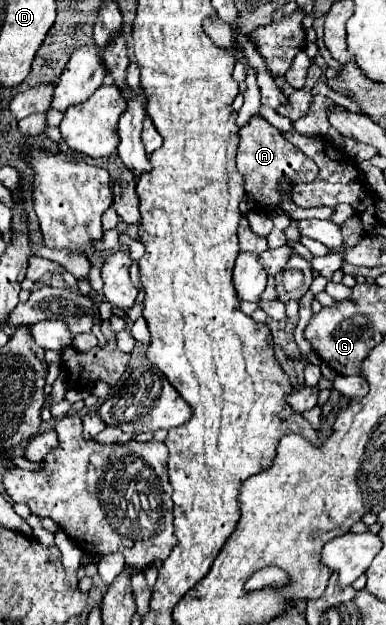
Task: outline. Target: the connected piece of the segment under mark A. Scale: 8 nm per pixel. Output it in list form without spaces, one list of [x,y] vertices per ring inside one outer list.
[[[260,115],[254,117],[248,123],[248,127],[240,129],[240,145],[238,145],[236,165],[238,165],[240,173],[244,175],[244,179],[246,179],[246,195],[250,195],[254,199],[254,203],[258,203],[256,207],[260,211],[280,203],[280,195],[278,195],[278,189],[276,189],[280,177],[288,175],[296,185],[296,183],[310,183],[318,175],[316,163],[310,157],[306,157],[298,147],[288,143],[282,137],[282,133],[276,127],[272,127]]]

